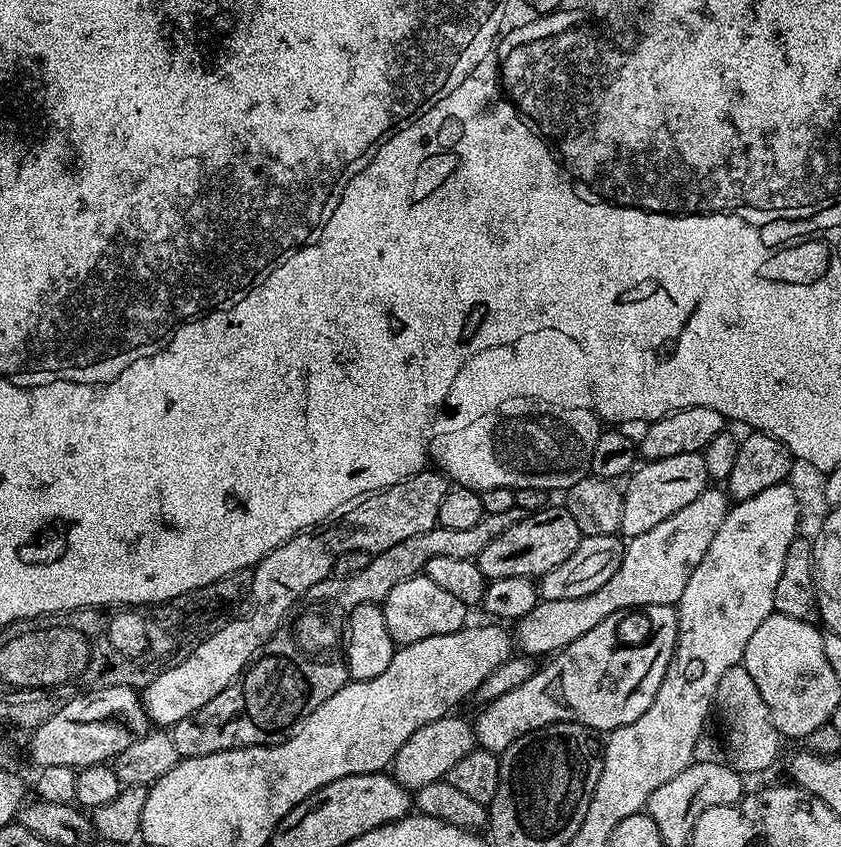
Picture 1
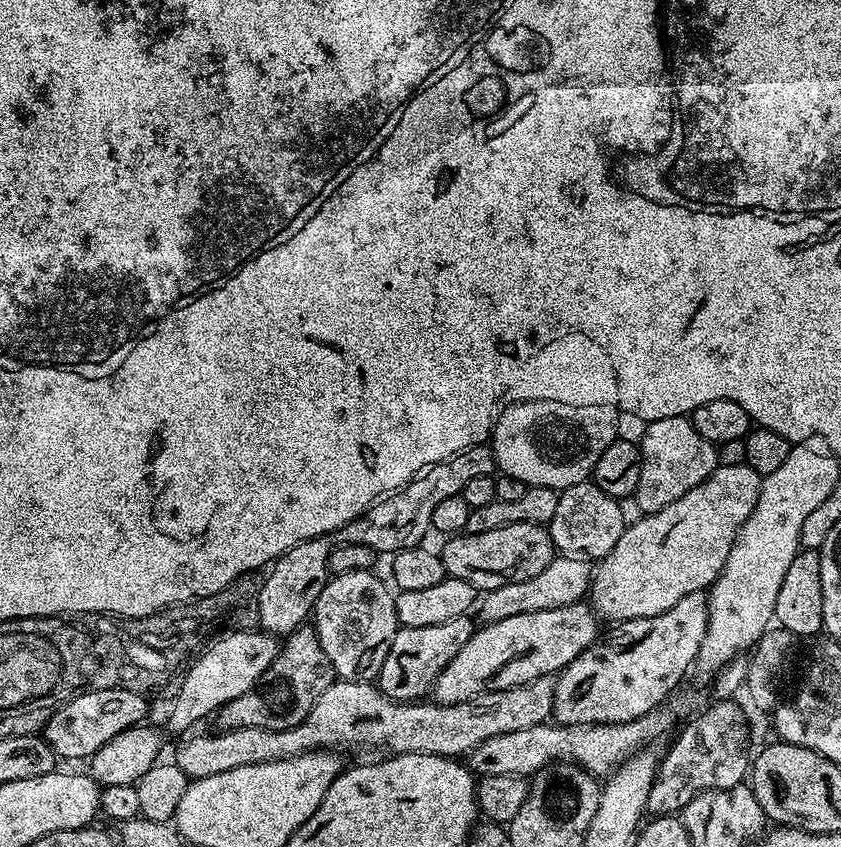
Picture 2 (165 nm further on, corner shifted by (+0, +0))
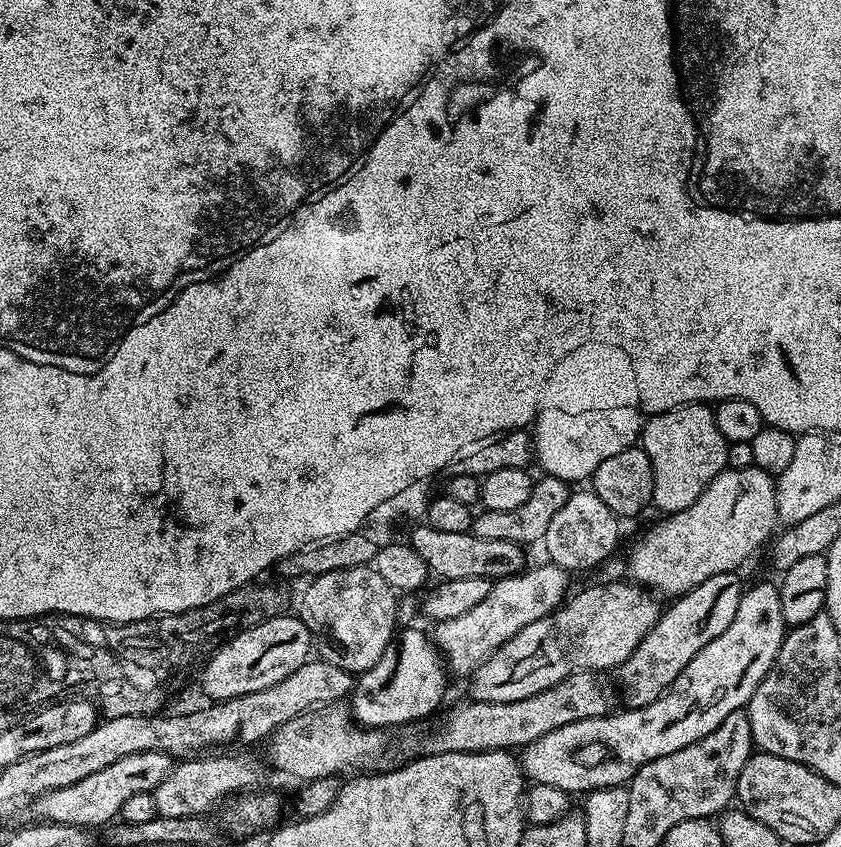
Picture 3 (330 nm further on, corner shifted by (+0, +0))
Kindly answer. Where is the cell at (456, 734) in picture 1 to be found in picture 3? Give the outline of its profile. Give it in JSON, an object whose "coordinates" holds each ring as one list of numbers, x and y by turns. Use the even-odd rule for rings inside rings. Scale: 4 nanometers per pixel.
{"coordinates":[[749,583,738,602,738,614,734,622,730,622,730,626,726,626,726,630,722,630,722,634,718,634,714,642,702,646,702,650,698,650,698,654,690,658,690,666,686,666,686,670,682,670,682,674,674,678,674,682,658,699,649,704,629,707,629,712,622,712,618,716,609,714,574,722,538,738,523,749,522,767,525,773,535,783,558,786,569,794,587,794,593,788,615,787,631,781,632,775,646,762,662,758,666,754,674,754,674,750,682,750,706,738,706,734,713,732,727,716,741,711,770,666,774,666,785,635,786,625,779,587,775,583]]}

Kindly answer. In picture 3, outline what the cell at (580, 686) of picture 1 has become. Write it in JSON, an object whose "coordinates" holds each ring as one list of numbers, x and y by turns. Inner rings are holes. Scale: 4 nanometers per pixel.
{"coordinates":[[736,572,714,574,714,578,706,578,706,582,697,588,677,595,673,599,676,601,663,609,656,625,636,647,631,658,618,669,625,686,632,688,633,705,649,704,658,699,674,682,674,678,678,678,678,674,690,666,690,658,694,658,702,646,714,642,714,638,718,638,718,634,722,634,722,630,734,622,738,602,746,587,745,581,740,581,738,577]]}

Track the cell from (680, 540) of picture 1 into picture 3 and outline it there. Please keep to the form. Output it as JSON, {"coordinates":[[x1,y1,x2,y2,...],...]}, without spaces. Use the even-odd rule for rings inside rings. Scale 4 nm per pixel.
{"coordinates":[[755,466,746,470,728,468,709,482,706,490,702,490,700,497,689,508,661,520,664,521,645,534,644,541,632,556,632,562,630,558,630,576,632,572,633,581,646,586,654,584,664,592,680,594,687,589,697,588,706,582,706,578,714,578,714,574,736,572,743,560,750,559,764,543,765,547,773,539,778,525,776,480]]}

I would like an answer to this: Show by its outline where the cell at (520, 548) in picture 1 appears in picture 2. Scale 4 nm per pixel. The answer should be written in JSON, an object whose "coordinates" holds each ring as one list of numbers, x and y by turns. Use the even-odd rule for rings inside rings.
{"coordinates":[[511,524,498,530,486,530,482,534,458,534,447,541,444,549,439,549,440,561,444,563,447,575,453,580,470,582,481,593,494,590,498,586,506,586,510,582,522,582,526,578,534,578,534,574,542,574,546,566,557,555,552,535,543,524]]}

